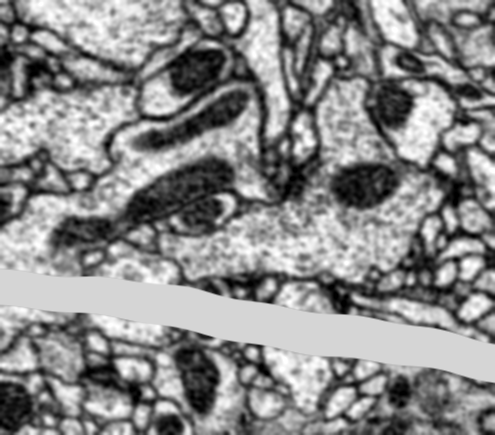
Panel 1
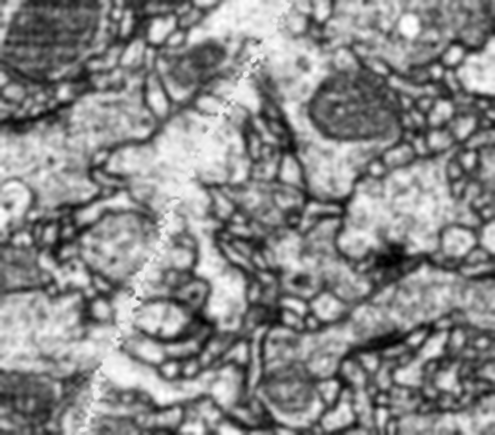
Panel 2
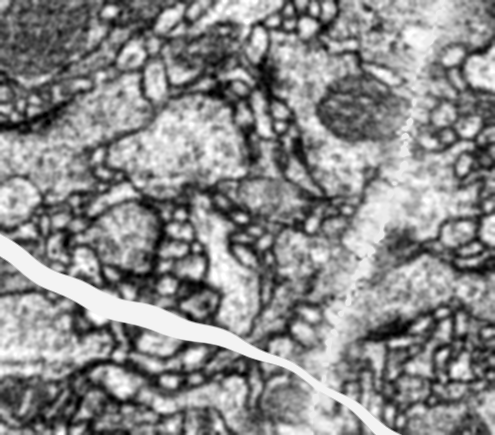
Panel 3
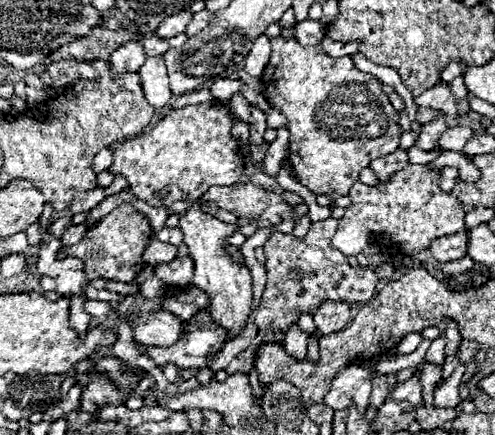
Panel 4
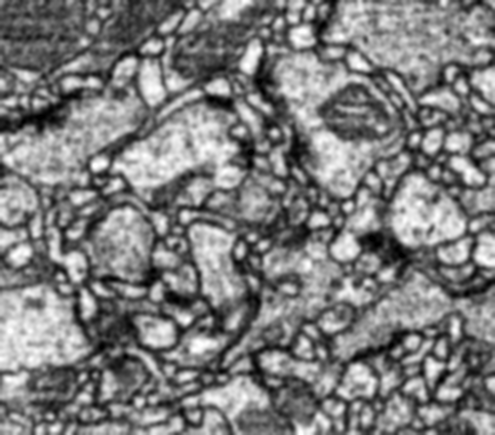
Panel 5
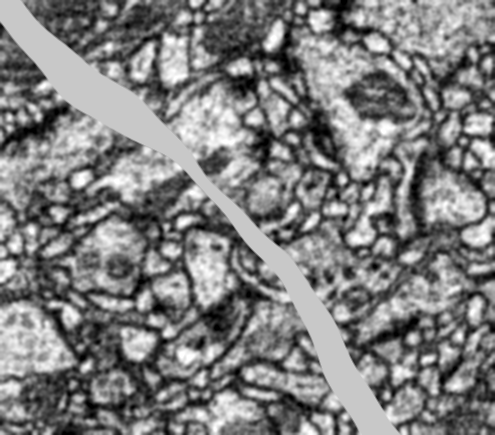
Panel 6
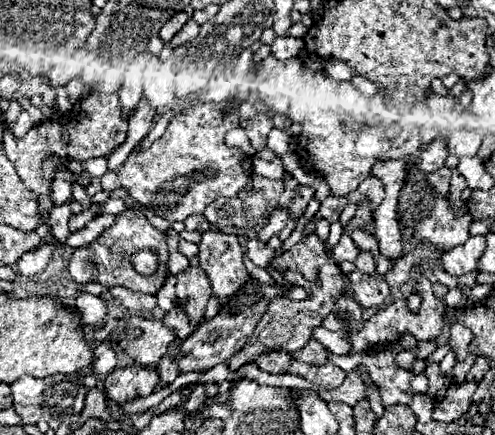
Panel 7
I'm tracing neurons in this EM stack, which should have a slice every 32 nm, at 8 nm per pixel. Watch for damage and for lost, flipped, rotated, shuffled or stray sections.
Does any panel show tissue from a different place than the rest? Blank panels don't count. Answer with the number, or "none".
1

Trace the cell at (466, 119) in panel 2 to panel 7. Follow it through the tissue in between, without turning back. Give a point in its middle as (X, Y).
(458, 144)

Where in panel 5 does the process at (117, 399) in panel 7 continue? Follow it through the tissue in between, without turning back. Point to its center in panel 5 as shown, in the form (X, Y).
(121, 382)

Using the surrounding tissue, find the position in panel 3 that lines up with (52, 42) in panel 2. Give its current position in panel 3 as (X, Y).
(40, 43)

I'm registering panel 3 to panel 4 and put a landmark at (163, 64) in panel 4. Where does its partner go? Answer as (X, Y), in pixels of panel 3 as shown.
(161, 59)

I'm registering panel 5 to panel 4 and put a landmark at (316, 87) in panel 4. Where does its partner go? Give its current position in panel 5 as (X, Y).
(315, 87)

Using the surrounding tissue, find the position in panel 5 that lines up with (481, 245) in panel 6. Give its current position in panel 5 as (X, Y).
(458, 265)

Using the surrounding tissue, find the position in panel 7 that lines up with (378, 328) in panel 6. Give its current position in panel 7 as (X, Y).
(368, 342)

